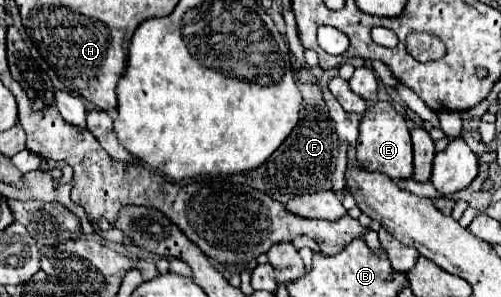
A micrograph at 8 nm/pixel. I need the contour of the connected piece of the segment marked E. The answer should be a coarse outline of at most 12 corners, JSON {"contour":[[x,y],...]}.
{"contour":[[375,102],[359,122],[357,162],[393,180],[413,172],[405,118]]}

